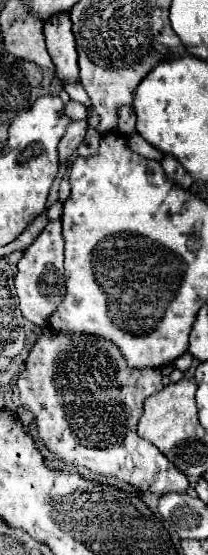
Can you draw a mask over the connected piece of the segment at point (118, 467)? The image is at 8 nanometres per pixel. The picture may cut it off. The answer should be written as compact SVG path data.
M44 330L42 336L38 338L38 342L32 346L28 358L26 358L26 370L18 376L18 390L20 390L20 402L26 410L30 410L34 414L36 426L38 426L38 438L42 440L42 444L58 458L62 460L66 466L78 466L78 468L88 468L94 474L104 474L104 476L114 476L130 486L136 486L140 492L152 492L152 494L168 494L168 492L188 492L188 478L174 466L170 464L158 450L156 446L152 446L148 440L142 440L136 434L136 424L138 424L138 416L142 414L142 404L148 396L152 396L154 392L160 392L162 386L162 374L158 368L144 368L144 372L136 370L136 368L128 368L126 360L120 356L120 350L114 344L108 344L106 340L96 340L94 336L68 336L64 332L52 332L52 330Z

